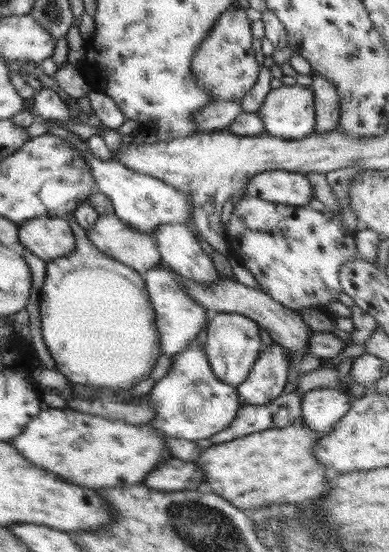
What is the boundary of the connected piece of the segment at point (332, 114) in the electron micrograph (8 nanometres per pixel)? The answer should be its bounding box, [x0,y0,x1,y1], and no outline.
[309,75,340,134]

